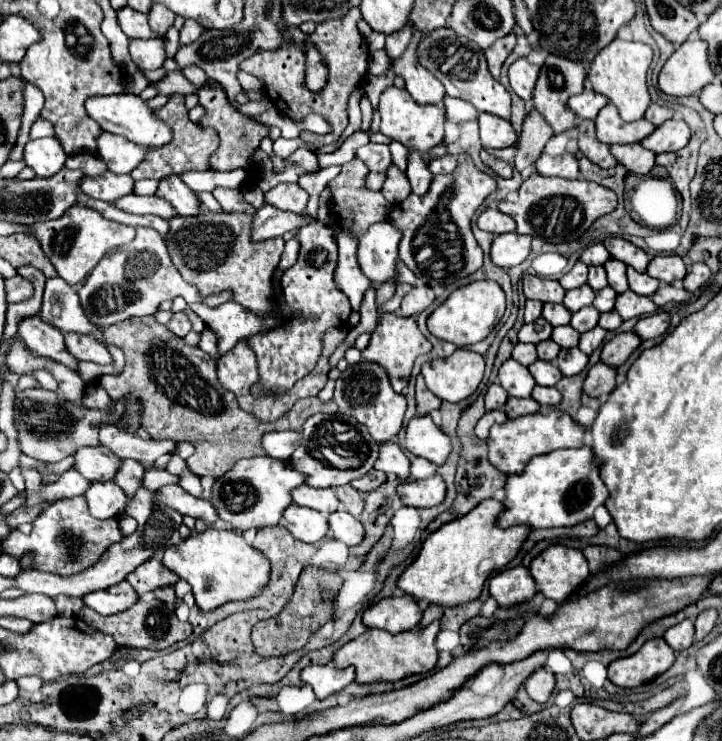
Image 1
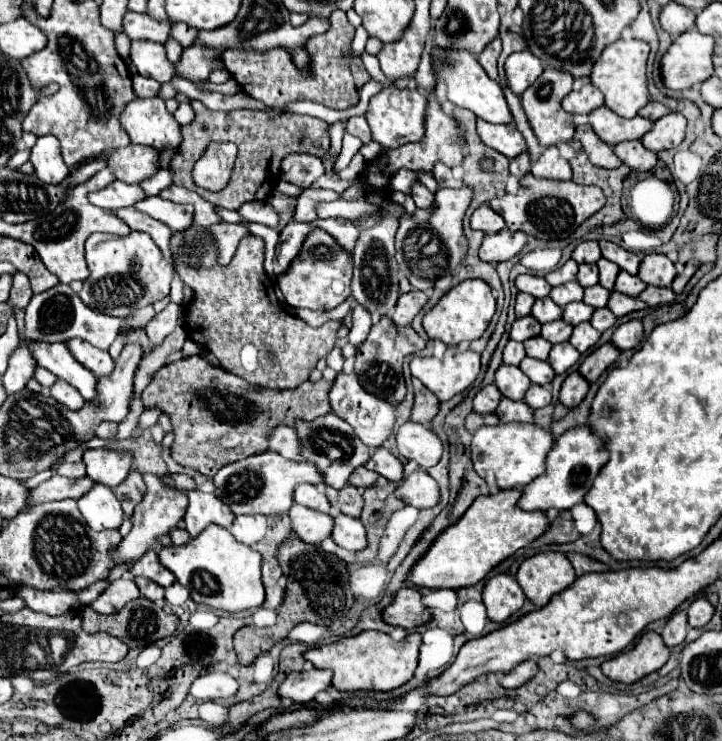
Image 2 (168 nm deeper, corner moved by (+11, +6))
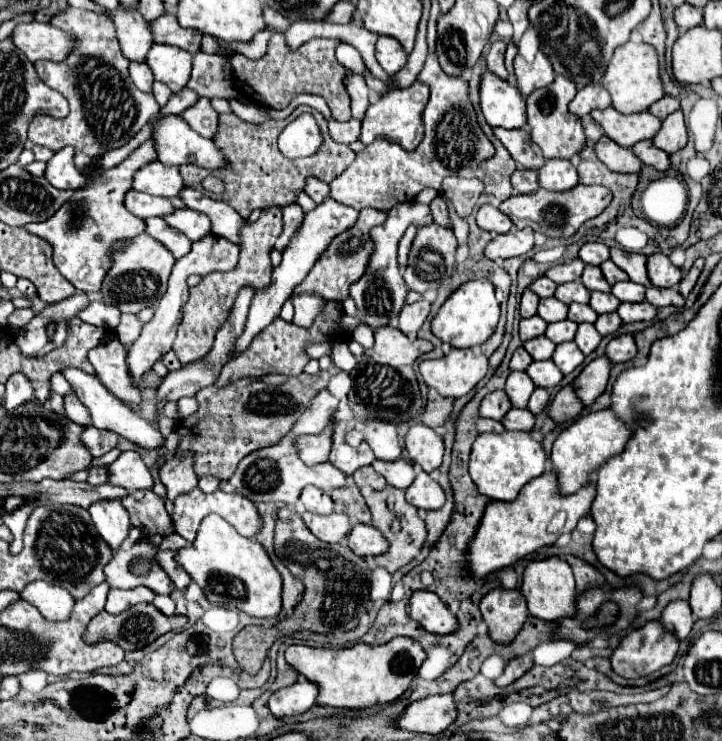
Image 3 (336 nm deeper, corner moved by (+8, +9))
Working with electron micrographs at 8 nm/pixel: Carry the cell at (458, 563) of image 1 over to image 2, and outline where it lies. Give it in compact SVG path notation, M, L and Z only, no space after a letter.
M521 487L477 497L465 515L455 525L445 529L429 547L429 551L417 561L409 581L427 589L463 589L483 581L495 565L541 537L551 527L549 515L541 511L519 509L519 497Z

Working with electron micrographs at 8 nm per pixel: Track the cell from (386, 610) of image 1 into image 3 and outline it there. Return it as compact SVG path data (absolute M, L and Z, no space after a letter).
M416 590L412 594L408 616L434 634L450 634L458 628L456 616L452 616L446 604L428 590Z

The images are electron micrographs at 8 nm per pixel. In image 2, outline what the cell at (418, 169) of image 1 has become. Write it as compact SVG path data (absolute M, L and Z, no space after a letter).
M415 183L413 185L413 201L421 209L431 209L433 207L433 193L423 183Z

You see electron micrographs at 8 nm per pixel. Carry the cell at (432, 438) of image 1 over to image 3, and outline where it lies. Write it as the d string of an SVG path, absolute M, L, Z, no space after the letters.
M414 424L406 436L406 450L414 464L418 464L424 472L432 472L440 468L444 456L444 440L428 426Z

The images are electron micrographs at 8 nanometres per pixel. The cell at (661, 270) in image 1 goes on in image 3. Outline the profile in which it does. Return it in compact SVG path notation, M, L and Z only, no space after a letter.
M652 254L648 256L648 278L652 286L658 288L676 288L682 280L682 270L676 268L666 254Z

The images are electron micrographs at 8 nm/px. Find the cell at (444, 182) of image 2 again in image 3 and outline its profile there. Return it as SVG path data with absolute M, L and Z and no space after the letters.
M448 176L442 182L442 192L448 200L452 200L458 216L470 216L474 210L474 204L484 190L484 184L478 178L460 178L460 176Z

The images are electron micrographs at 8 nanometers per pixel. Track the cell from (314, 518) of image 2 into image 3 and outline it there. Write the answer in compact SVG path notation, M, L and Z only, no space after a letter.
M304 512L302 520L316 538L320 538L322 542L330 542L330 544L342 542L348 536L348 530L352 528L350 518L346 514L340 514L340 512L334 512L328 516Z

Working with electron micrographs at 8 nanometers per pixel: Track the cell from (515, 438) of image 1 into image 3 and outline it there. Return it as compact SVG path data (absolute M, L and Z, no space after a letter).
M504 430L500 434L482 432L470 454L470 476L478 486L480 494L486 494L492 500L514 500L520 488L540 476L546 470L546 450L542 442L532 440L528 432L522 430Z

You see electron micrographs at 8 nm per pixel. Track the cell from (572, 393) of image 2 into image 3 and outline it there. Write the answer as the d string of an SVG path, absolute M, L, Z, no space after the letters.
M568 384L568 386L564 386L564 388L556 394L556 398L552 400L548 414L550 414L550 418L552 418L556 424L574 420L576 416L580 416L582 408L584 408L584 404L580 404L580 402L582 402L582 400L576 396L574 386Z

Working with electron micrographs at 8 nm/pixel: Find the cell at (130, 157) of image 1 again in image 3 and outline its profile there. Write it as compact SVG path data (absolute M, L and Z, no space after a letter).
M154 160L136 170L132 188L146 194L172 198L184 188L184 182L176 166L164 166L160 160Z

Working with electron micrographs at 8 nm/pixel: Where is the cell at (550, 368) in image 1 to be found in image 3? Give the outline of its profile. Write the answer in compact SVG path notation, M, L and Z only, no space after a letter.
M552 360L532 362L532 366L528 366L526 372L532 378L532 382L540 388L554 388L562 380L562 372L556 368Z

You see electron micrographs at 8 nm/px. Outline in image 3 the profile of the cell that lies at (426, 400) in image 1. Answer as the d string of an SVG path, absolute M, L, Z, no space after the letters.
M428 390L428 402L426 402L426 408L420 416L420 422L424 426L430 426L430 428L436 428L436 426L442 426L450 412L452 412L452 398L444 398L440 396L436 390Z

